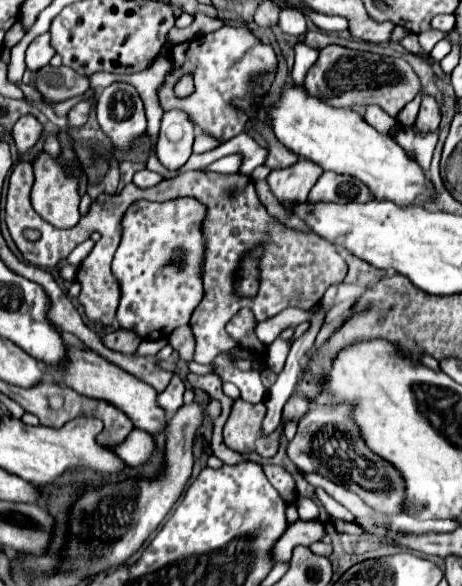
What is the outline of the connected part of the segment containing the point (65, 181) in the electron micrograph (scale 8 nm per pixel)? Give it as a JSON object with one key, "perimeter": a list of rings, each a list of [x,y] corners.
{"perimeter":[[[61,132],[59,134],[63,142],[63,156],[61,158],[51,158],[45,152],[39,152],[37,164],[33,166],[35,170],[35,184],[31,190],[31,204],[39,212],[41,218],[45,218],[49,224],[57,228],[73,228],[79,222],[79,192],[77,192],[77,178],[65,174],[65,168],[75,164],[75,152],[67,140],[67,136]]]}

